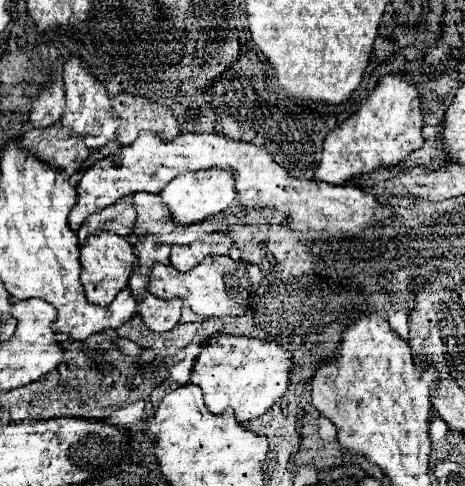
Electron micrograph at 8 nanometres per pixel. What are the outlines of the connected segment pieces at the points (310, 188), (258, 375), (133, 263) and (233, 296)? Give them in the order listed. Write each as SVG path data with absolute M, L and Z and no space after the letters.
M149 131L139 133L139 137L121 151L105 157L85 171L81 183L77 185L79 199L69 213L69 227L77 231L85 219L113 201L119 201L135 191L159 193L175 175L187 171L203 171L209 167L219 167L235 175L235 191L239 203L249 211L255 207L271 207L287 215L285 225L299 235L313 239L325 235L351 235L367 231L367 225L383 223L393 219L395 207L383 205L375 195L365 193L357 185L329 185L317 181L301 181L291 177L281 165L277 165L271 155L251 143L233 141L225 135L201 135L201 133L181 133L173 141L161 141Z
M211 335L203 345L201 355L195 359L191 383L203 389L205 405L211 413L223 413L231 407L235 409L235 419L245 423L261 417L285 395L291 383L291 371L293 351L285 349L281 343L239 335Z
M97 233L91 235L83 245L81 245L81 283L85 287L85 295L89 303L107 307L121 289L127 287L131 273L139 267L139 259L133 251L133 245L115 233Z
M207 257L205 263L199 263L187 273L179 273L171 265L155 263L149 275L149 291L159 299L185 299L193 313L201 317L243 315L243 301L261 285L259 275L259 267L245 261L233 261L231 257Z

